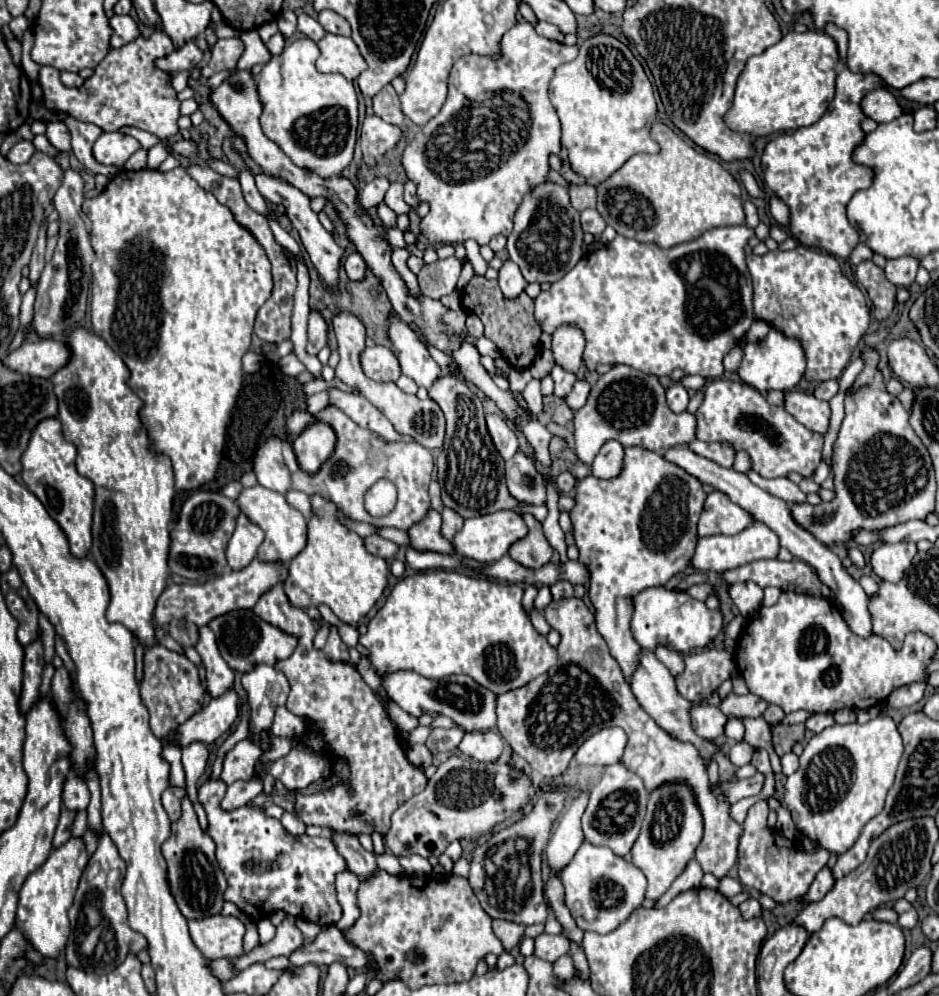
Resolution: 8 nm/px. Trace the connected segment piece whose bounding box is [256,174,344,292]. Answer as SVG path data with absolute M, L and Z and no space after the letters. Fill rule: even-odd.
M258 174L256 176L256 186L258 186L258 192L272 204L282 204L286 206L286 216L290 218L292 226L298 230L300 234L300 242L304 246L304 250L308 252L314 268L318 270L318 274L324 278L324 282L330 286L330 290L338 292L338 270L340 270L340 262L342 262L342 256L344 256L344 248L340 248L334 238L328 234L328 230L320 224L316 212L310 208L310 198L296 190L294 186L284 186L284 182L272 182L272 178L264 178L264 174Z

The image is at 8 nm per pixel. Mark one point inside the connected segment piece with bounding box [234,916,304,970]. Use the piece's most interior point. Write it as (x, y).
(288, 937)

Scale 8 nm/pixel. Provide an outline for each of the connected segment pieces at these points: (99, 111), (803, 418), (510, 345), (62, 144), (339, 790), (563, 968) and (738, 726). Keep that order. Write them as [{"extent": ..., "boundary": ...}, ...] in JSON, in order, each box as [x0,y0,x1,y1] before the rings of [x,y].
[{"extent":[38,30,180,140],"boundary":[[[154,30],[148,38],[140,36],[128,46],[114,48],[94,70],[92,78],[84,80],[80,88],[64,86],[60,72],[54,66],[42,66],[38,82],[44,90],[44,104],[52,112],[60,110],[76,120],[92,122],[104,132],[114,132],[122,126],[138,126],[140,130],[166,140],[178,134],[176,122],[180,118],[180,100],[176,98],[176,90],[170,86],[170,72],[156,68],[154,62],[170,52],[174,52],[172,40],[162,30]]]},{"extent":[784,390,830,434],"boundary":[[[792,390],[784,394],[784,410],[790,412],[806,428],[824,434],[830,422],[830,406],[814,394]]]},{"extent":[462,276,542,368],"boundary":[[[474,276],[466,286],[466,290],[462,292],[462,306],[466,312],[472,312],[482,320],[484,336],[498,346],[500,354],[512,368],[528,368],[534,362],[538,354],[538,340],[542,330],[534,320],[532,304],[528,302],[526,296],[514,300],[504,298],[496,280]]]},{"extent":[46,122,70,152],"boundary":[[[48,122],[46,128],[46,138],[52,142],[52,146],[56,146],[58,150],[70,152],[70,132],[64,126],[64,122]]]},{"extent":[254,584,428,836],"boundary":[[[276,584],[260,598],[254,606],[254,614],[298,638],[298,648],[288,658],[274,664],[276,670],[286,674],[290,684],[286,708],[306,720],[308,734],[318,732],[322,736],[326,752],[342,758],[350,766],[348,780],[334,784],[330,790],[320,790],[316,794],[304,794],[298,790],[294,802],[296,816],[304,824],[326,826],[350,836],[372,832],[384,836],[390,830],[392,812],[426,788],[428,778],[424,776],[424,770],[410,764],[404,742],[398,742],[396,726],[390,722],[382,702],[362,680],[358,670],[350,664],[332,664],[322,650],[314,648],[312,640],[318,626],[304,610],[294,608],[288,602],[282,584]]]},{"extent":[554,954,574,980],"boundary":[[[566,954],[566,956],[562,956],[562,958],[558,958],[558,960],[554,962],[554,974],[556,974],[558,978],[564,978],[564,980],[572,978],[572,974],[574,974],[574,964],[572,964],[572,956],[570,956],[570,954]]]},{"extent":[724,718,744,742],"boundary":[[[728,718],[726,726],[724,726],[724,734],[730,738],[730,740],[736,740],[740,742],[744,738],[744,726],[738,718]]]}]

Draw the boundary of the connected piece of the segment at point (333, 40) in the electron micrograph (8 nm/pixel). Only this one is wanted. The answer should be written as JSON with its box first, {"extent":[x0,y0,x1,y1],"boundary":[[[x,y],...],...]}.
{"extent":[316,32,364,80],"boundary":[[[326,32],[324,38],[316,42],[320,48],[320,58],[316,60],[316,68],[324,74],[342,74],[348,80],[356,80],[364,70],[364,58],[358,52],[358,46],[352,38]]]}

